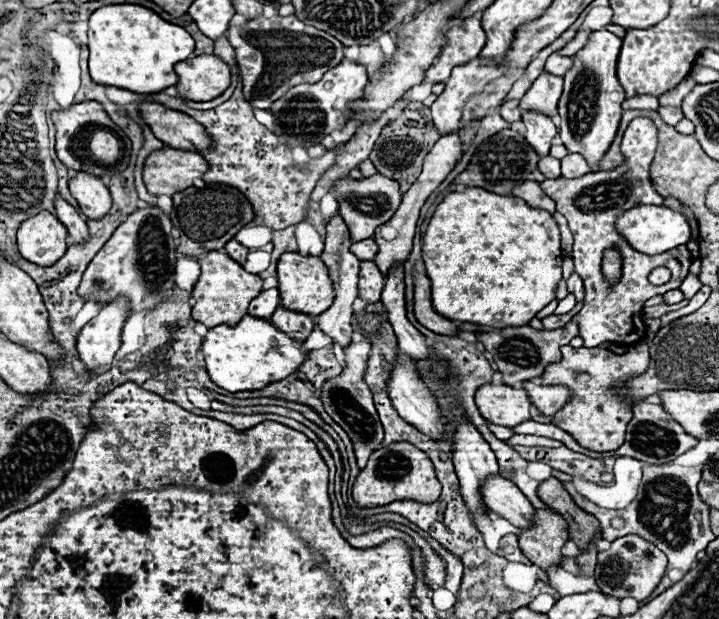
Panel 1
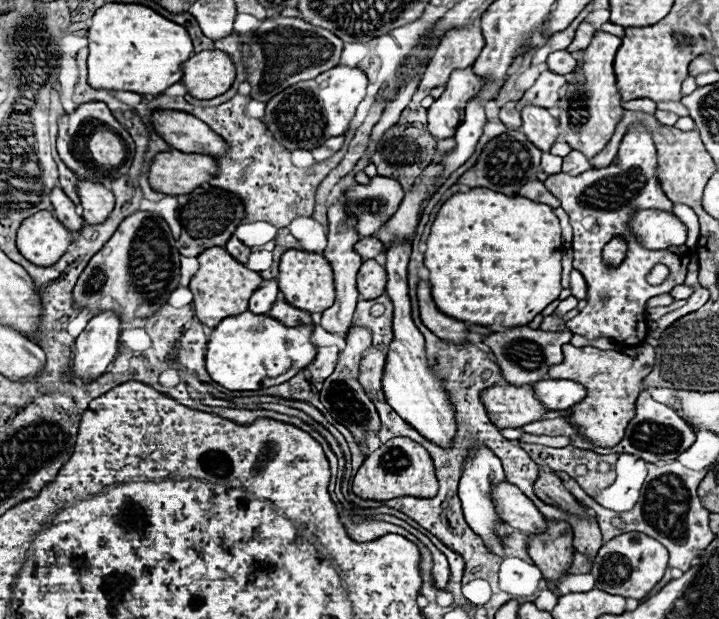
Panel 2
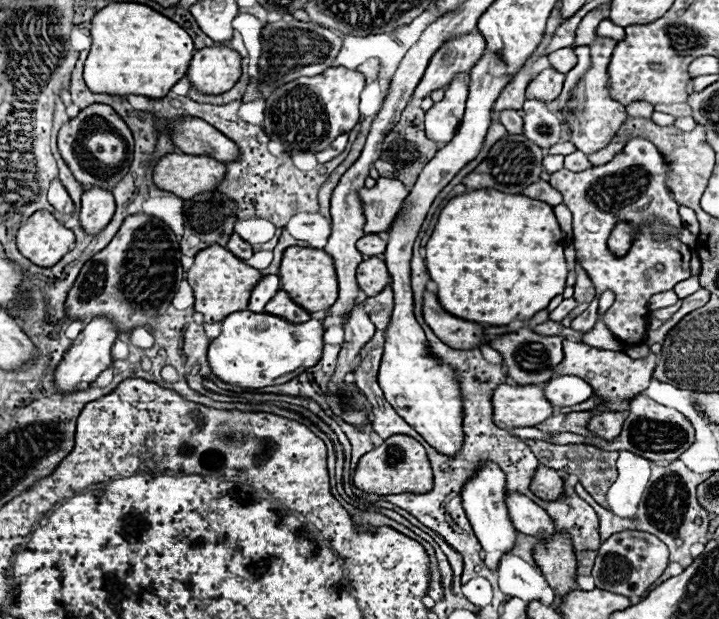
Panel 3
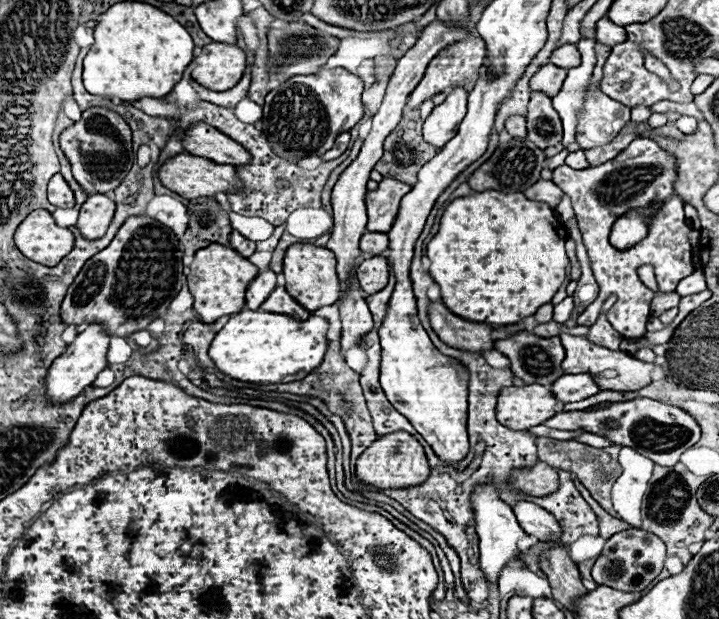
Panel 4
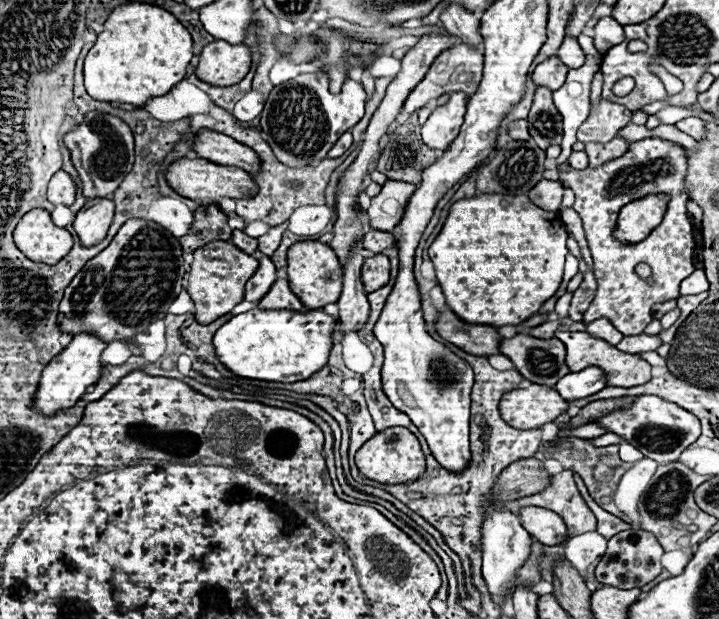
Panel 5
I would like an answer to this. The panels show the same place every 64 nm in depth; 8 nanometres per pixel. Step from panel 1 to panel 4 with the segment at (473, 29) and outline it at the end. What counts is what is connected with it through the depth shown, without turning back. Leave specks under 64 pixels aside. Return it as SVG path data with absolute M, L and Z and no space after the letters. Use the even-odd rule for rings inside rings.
M470 34L470 38L462 40L462 42L454 42L452 46L446 46L444 50L440 50L434 60L430 62L430 66L426 68L426 74L422 78L422 82L416 86L416 90L410 94L408 98L408 110L410 108L416 108L420 106L424 100L432 98L434 94L438 92L444 92L444 90L450 90L454 86L462 86L466 90L472 90L476 78L478 78L478 68L482 66L482 60L486 56L486 44L480 36L476 34Z

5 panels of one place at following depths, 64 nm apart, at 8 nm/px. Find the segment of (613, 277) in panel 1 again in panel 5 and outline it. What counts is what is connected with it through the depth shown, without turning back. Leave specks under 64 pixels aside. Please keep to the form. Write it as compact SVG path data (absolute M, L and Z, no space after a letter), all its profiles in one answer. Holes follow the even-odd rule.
M656 194L650 198L642 198L638 202L626 204L620 210L618 224L614 228L614 238L620 244L634 244L640 242L650 234L658 222L662 222L662 216L666 212L668 198L664 194Z

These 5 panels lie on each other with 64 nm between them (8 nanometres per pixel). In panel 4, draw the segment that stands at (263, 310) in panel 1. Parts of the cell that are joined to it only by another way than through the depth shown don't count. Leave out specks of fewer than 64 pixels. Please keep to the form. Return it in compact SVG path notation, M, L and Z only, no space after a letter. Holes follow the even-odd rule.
M264 270L260 272L252 284L248 286L246 292L246 306L250 310L258 310L262 306L262 302L270 296L270 292L276 288L276 274L272 270Z

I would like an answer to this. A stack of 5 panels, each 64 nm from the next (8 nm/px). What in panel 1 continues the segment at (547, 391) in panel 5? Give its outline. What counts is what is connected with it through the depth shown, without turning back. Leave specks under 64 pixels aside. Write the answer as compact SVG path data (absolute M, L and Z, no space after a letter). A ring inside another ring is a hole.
M506 384L480 386L474 398L482 416L492 424L512 428L532 416L532 402L528 400L528 394Z

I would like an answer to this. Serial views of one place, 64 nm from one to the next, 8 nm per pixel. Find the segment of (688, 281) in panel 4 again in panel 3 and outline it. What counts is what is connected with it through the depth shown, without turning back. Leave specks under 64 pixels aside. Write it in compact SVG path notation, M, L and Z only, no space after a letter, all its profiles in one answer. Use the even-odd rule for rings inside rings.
M688 278L686 282L678 282L678 286L674 286L674 294L678 298L686 298L686 296L694 294L694 290L698 290L698 288L702 288L698 278Z

